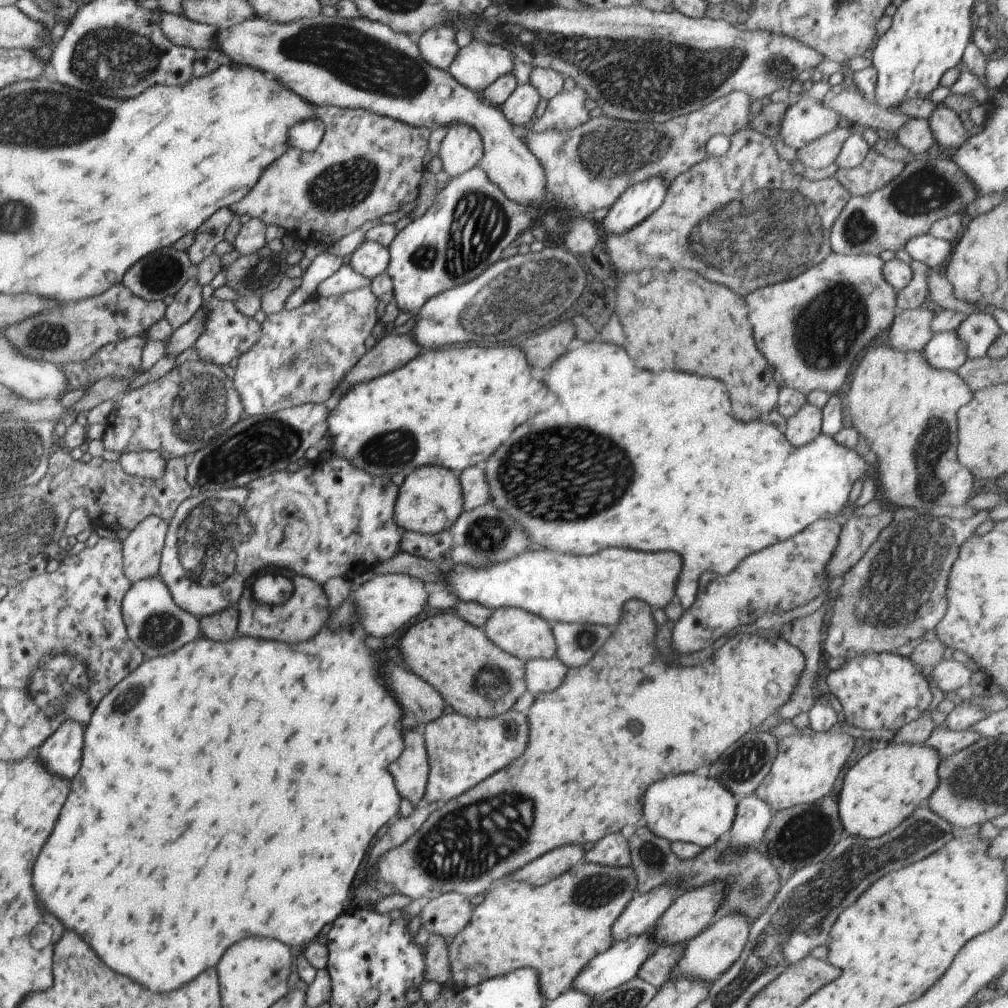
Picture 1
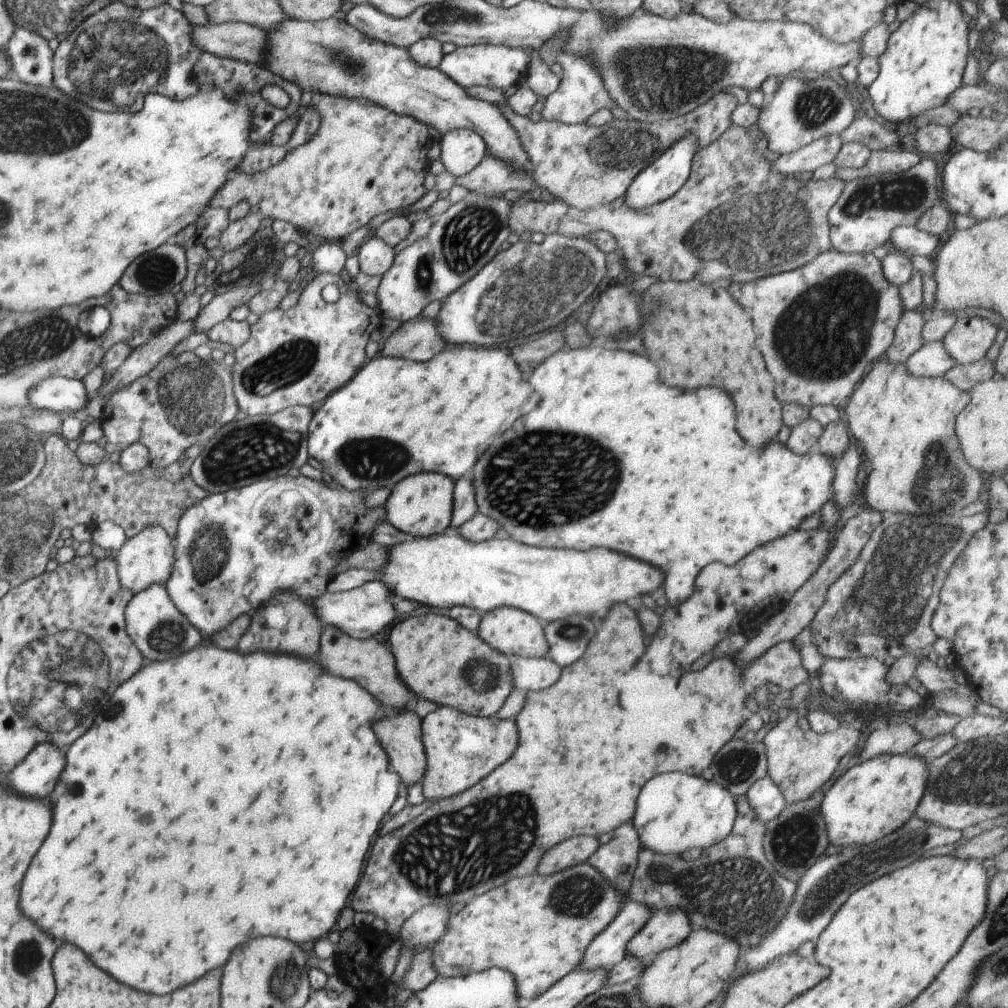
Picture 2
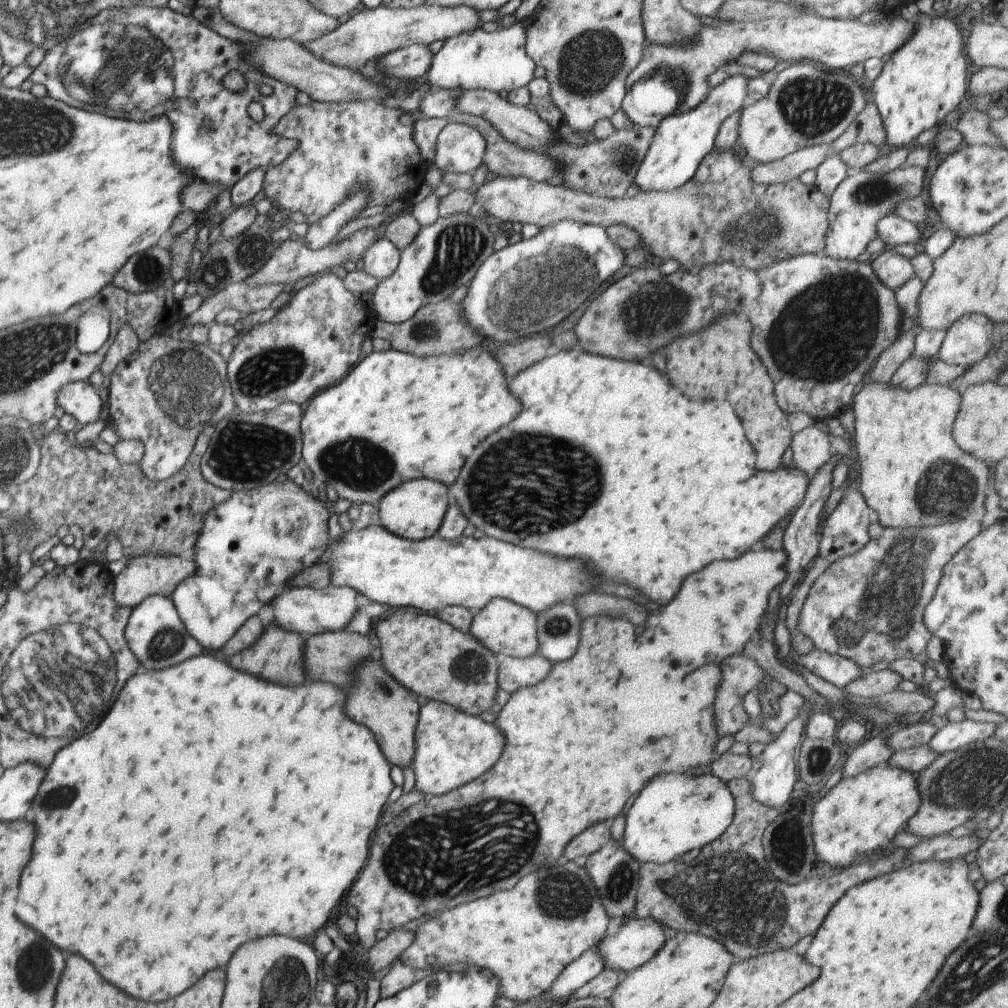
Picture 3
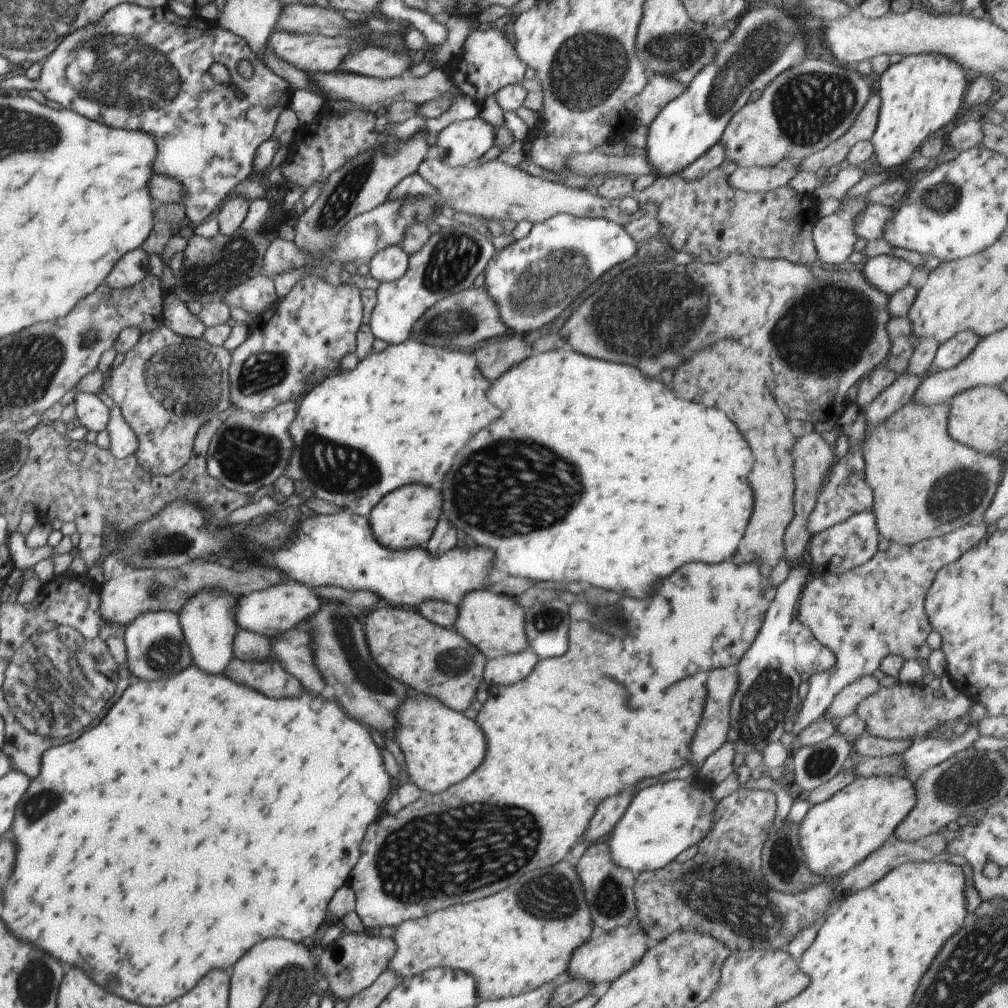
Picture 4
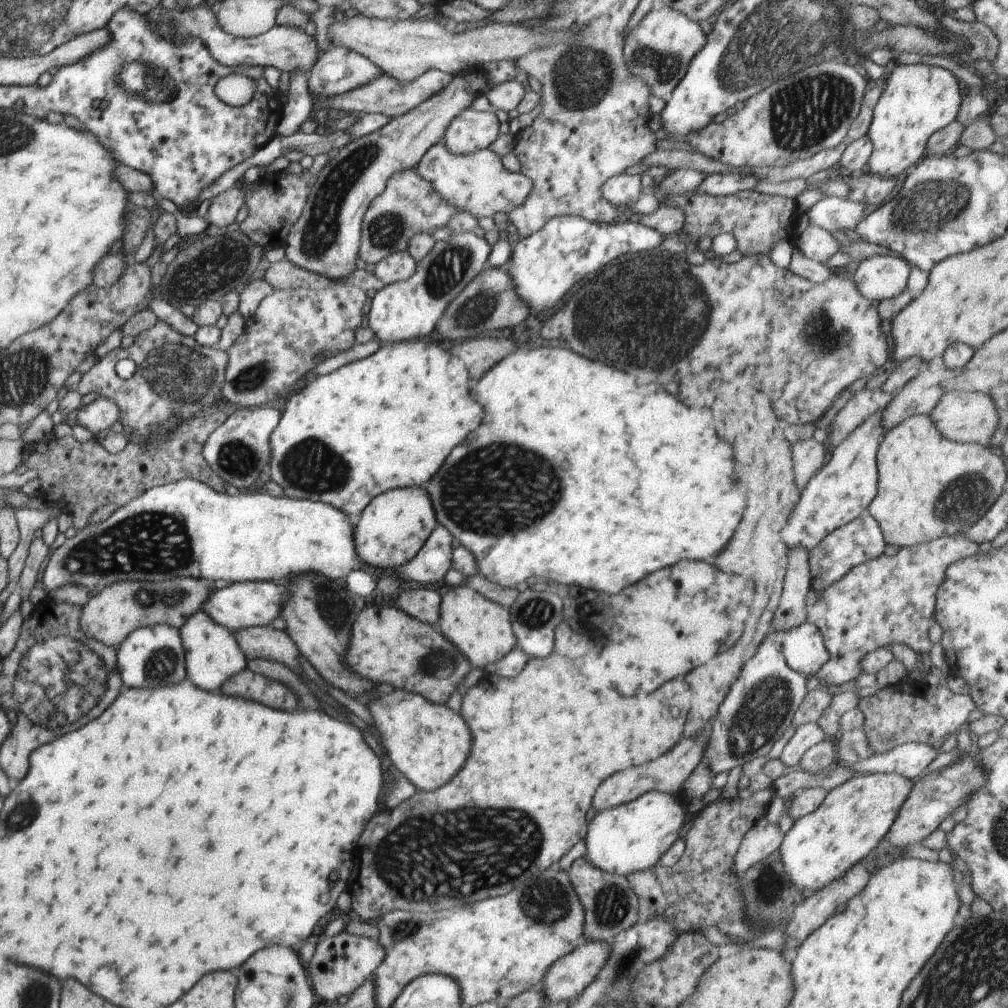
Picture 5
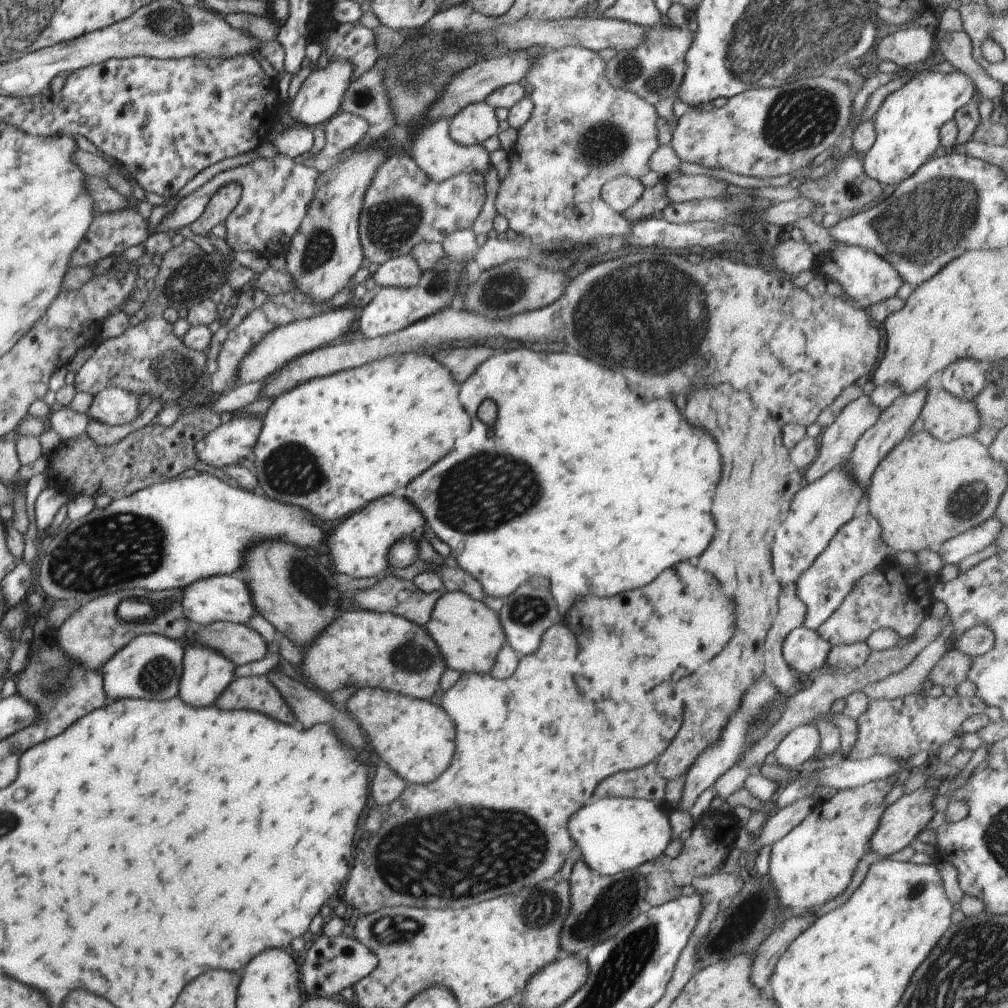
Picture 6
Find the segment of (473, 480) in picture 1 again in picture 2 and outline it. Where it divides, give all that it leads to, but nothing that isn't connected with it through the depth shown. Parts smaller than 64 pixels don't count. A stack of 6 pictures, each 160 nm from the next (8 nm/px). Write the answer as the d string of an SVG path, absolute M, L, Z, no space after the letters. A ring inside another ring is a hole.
M463 476L455 482L453 499L453 517L450 530L456 530L463 522L470 520L478 512L472 478Z

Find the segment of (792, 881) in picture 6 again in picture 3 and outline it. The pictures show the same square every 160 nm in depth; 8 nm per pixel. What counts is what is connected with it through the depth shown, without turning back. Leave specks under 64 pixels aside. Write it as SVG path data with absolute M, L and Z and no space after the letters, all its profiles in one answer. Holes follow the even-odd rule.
M888 763L840 779L814 805L816 854L822 862L837 866L838 870L852 866L868 853L888 846L892 837L916 814L920 803L916 776Z

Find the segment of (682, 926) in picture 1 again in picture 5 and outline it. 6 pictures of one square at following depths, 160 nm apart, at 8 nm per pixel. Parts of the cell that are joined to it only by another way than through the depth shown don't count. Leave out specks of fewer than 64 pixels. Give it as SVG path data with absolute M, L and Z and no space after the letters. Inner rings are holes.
M586 940L578 945L572 952L561 956L551 964L541 984L548 1002L572 1002L576 996L582 994L589 987L598 973L604 968L611 955L612 942Z

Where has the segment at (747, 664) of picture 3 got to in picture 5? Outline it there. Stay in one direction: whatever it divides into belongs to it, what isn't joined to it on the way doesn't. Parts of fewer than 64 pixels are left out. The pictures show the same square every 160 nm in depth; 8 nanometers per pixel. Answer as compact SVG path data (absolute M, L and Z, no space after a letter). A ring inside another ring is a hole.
M683 738L669 752L663 756L656 758L654 762L648 762L644 766L634 766L628 768L624 772L614 774L612 778L604 780L604 784L600 784L600 788L596 790L594 796L594 810L599 813L614 807L626 804L632 800L636 800L646 792L660 792L668 795L680 795L680 788L684 780L692 774L694 768L703 761L704 750L708 746L708 740L700 740L700 738Z

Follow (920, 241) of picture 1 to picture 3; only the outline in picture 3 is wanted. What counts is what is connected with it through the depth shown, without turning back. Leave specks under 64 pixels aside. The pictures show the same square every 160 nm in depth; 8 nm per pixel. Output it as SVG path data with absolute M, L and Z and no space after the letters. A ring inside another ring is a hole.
M894 213L878 221L877 237L883 240L887 249L890 249L900 244L918 244L922 233L914 223Z

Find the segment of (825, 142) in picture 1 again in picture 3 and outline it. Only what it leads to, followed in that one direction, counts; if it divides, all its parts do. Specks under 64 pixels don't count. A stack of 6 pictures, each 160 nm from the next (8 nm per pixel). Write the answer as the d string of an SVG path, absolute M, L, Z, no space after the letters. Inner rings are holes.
M831 143L812 145L780 160L758 164L751 170L751 179L758 185L787 183L806 171L816 170L832 155Z

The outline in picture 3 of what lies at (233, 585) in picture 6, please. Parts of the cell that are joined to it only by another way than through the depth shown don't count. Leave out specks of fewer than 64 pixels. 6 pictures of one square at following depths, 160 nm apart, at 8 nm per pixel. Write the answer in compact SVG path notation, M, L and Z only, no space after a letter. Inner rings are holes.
M328 585L326 588L292 587L277 596L270 606L274 607L274 622L283 629L300 633L305 639L325 632L342 631L356 610L358 610L358 591L352 587Z

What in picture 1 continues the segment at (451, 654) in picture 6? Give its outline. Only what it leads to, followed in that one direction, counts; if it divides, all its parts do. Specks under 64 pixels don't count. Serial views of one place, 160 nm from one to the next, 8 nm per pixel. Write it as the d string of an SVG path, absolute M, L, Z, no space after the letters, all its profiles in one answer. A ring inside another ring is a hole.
M497 608L489 616L483 630L496 646L525 662L532 659L552 659L556 654L557 644L552 623L521 608Z

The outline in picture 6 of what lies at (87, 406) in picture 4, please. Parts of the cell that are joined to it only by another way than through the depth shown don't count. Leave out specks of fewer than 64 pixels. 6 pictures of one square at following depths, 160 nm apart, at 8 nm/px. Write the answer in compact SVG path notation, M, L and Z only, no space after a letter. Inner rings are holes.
M118 386L102 389L93 396L87 415L90 419L107 424L121 425L136 420L138 403L146 403L146 399L139 398Z

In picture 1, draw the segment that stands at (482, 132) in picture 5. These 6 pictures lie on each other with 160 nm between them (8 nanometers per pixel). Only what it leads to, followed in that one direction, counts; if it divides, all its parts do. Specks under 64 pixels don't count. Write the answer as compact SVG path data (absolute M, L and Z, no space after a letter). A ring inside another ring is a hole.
M453 124L447 129L438 156L444 172L455 177L478 166L483 157L483 142L480 133L467 124Z

